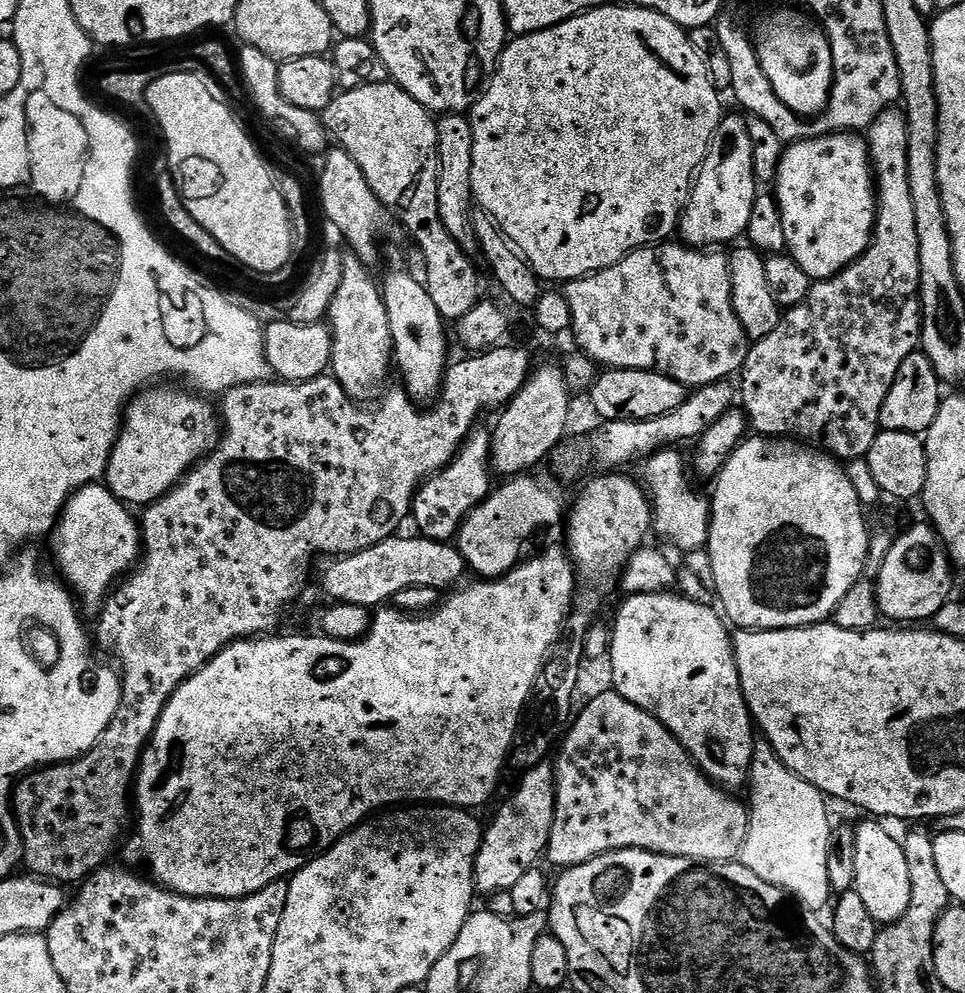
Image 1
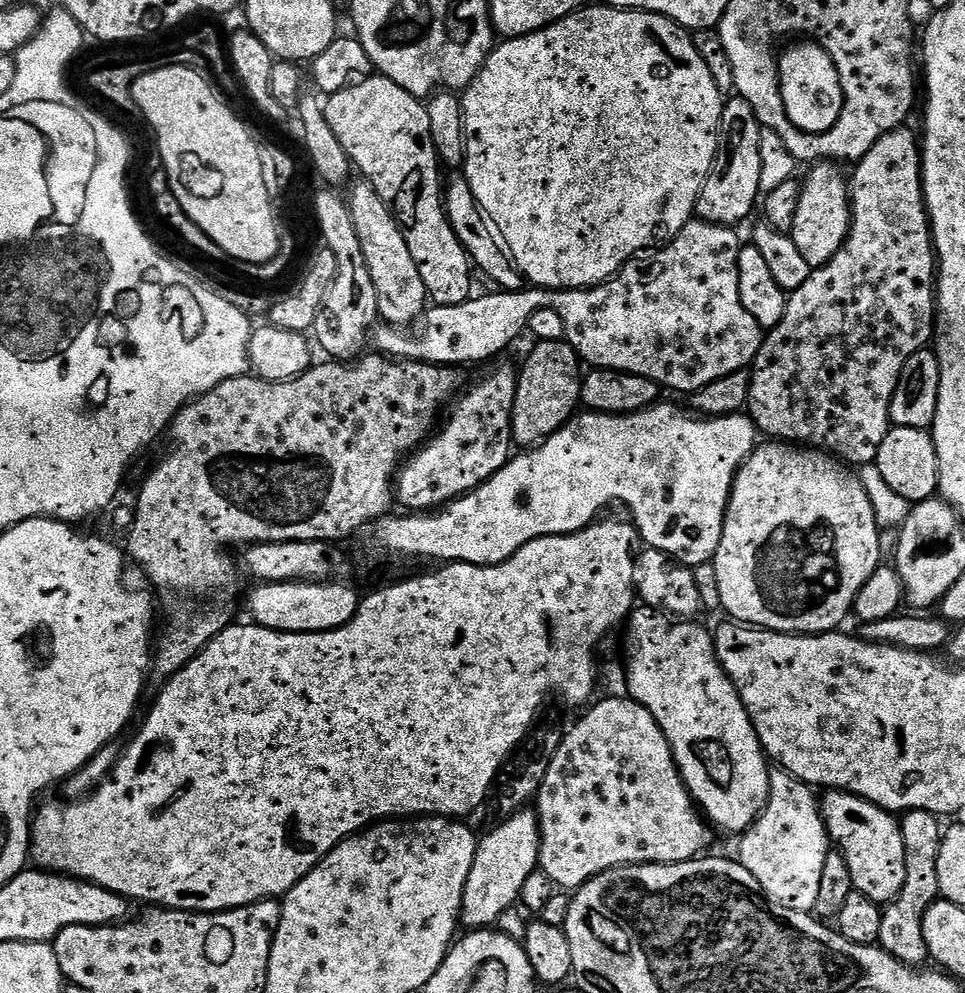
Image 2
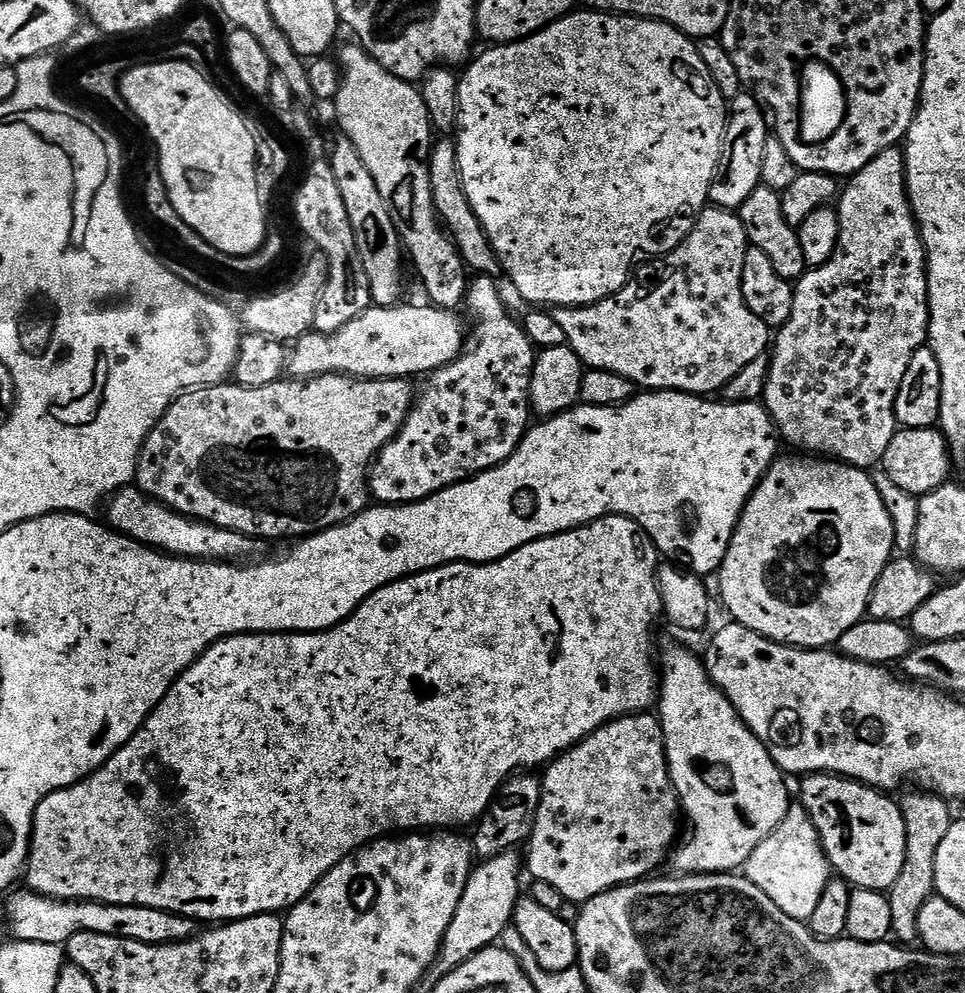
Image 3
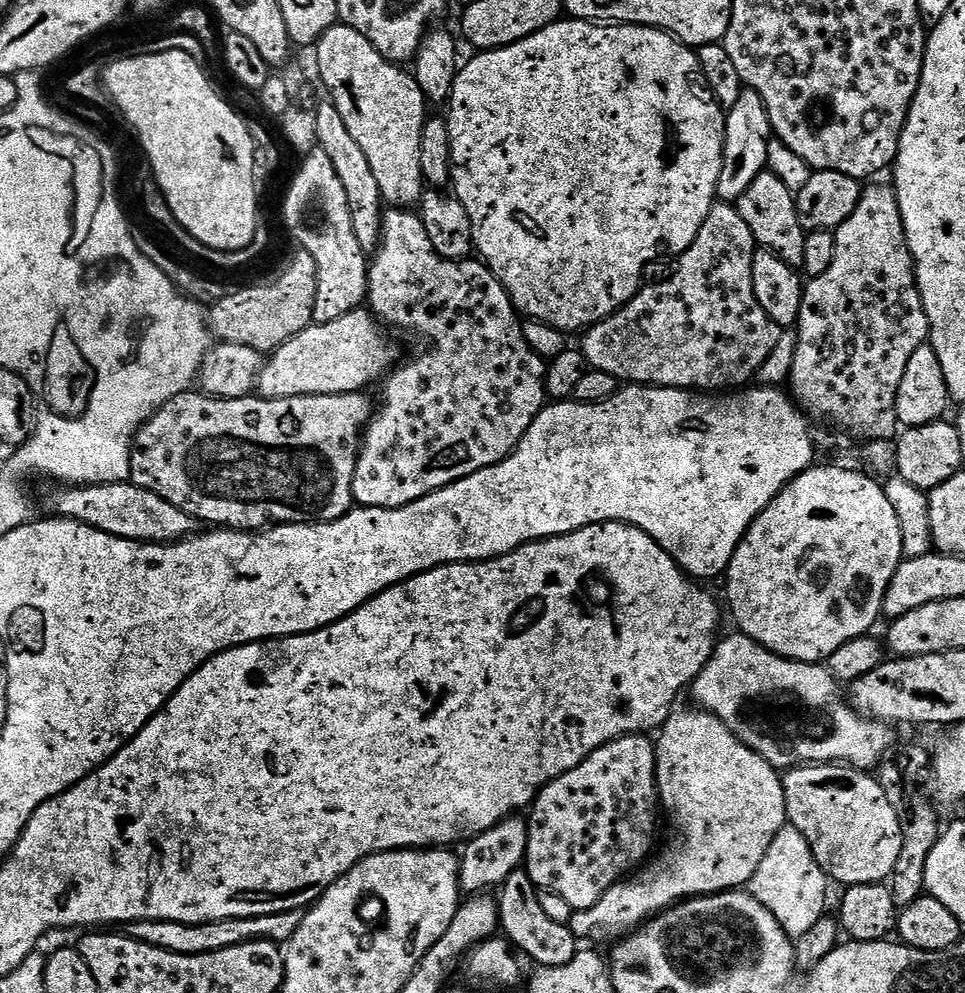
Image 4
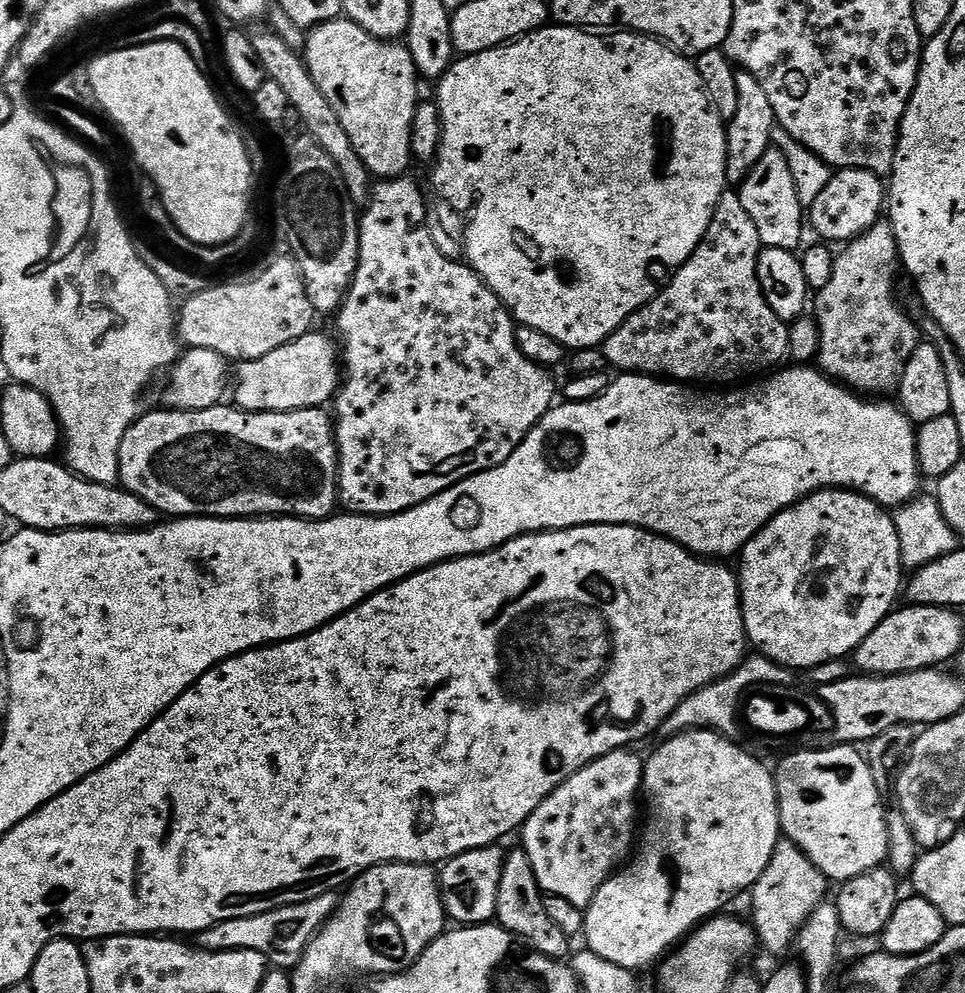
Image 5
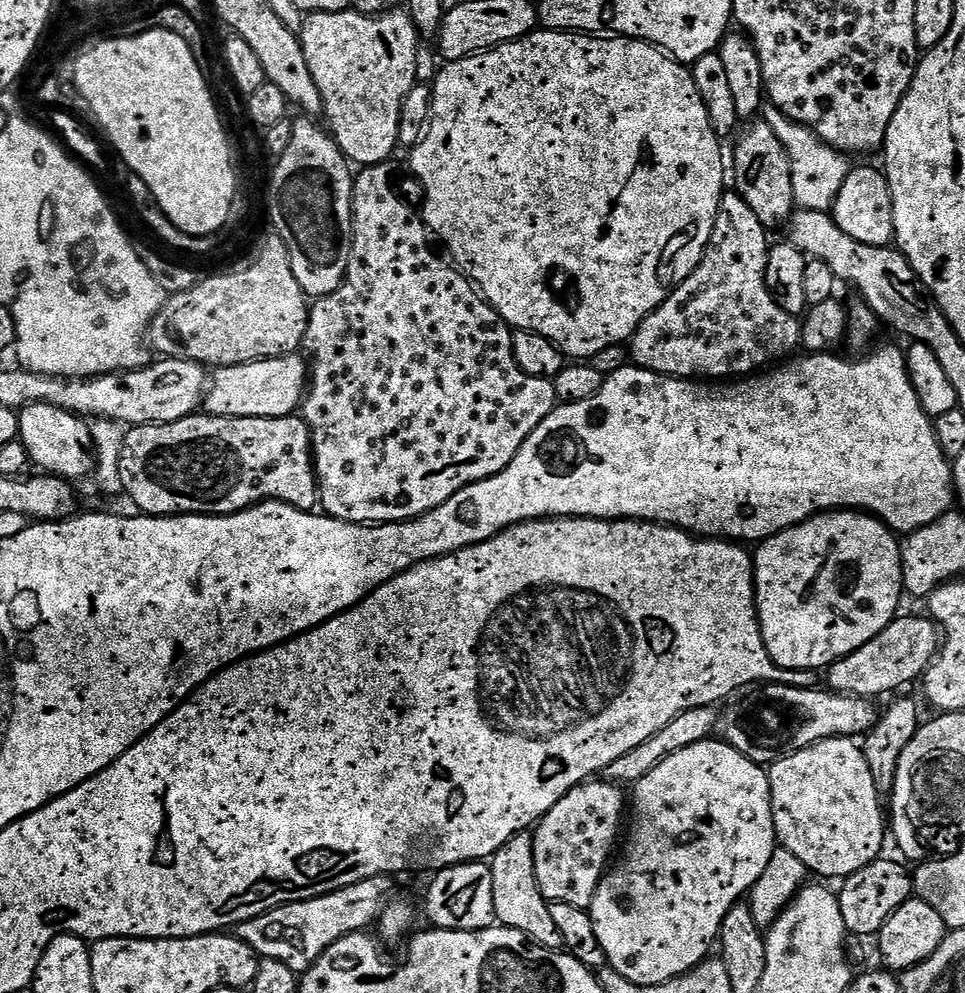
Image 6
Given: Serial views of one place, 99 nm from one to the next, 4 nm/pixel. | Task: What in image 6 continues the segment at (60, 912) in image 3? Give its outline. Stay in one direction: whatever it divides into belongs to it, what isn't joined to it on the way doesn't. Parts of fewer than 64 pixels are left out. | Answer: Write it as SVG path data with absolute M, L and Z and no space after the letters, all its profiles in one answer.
M375 876L354 886L334 890L330 894L283 904L235 925L234 932L242 942L256 951L257 956L265 960L286 962L290 970L303 974L314 966L317 958L331 944L338 942L338 938L352 932L364 932L367 924L377 923L380 913L386 907L386 901L393 895L392 882L387 876Z

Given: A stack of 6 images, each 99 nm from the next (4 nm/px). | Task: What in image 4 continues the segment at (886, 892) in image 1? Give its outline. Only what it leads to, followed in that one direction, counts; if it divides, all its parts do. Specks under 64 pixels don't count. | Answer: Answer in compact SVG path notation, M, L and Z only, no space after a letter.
M833 762L831 764L805 764L803 766L790 768L783 773L782 779L784 782L784 797L786 798L788 824L799 830L802 834L802 838L806 838L806 842L810 846L814 858L824 867L825 873L827 873L835 883L837 880L838 883L844 884L843 886L851 886L853 884L878 884L887 881L889 877L891 877L892 871L894 870L894 862L898 862L898 854L902 854L900 816L894 810L894 806L890 806L890 798L886 798L880 781L875 775L846 764Z

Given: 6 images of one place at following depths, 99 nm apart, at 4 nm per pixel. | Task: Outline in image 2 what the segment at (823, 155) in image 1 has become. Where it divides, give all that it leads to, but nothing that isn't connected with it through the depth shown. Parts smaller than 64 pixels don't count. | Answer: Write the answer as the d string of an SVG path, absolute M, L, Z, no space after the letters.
M816 162L811 165L808 177L803 177L798 198L798 210L794 214L794 226L791 230L794 246L802 253L802 258L810 262L813 270L820 268L830 258L838 254L848 237L848 228L852 224L852 201L850 184L832 162Z

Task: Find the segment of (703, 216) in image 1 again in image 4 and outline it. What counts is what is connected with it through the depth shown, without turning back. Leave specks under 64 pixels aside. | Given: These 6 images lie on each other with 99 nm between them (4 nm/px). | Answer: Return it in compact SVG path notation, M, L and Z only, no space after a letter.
M745 87L744 92L738 98L738 102L734 102L734 106L727 109L724 121L722 174L718 174L718 186L716 187L717 197L721 201L735 202L739 200L742 194L746 194L750 182L754 182L754 178L758 178L758 174L766 171L768 167L768 141L773 139L773 136L772 123L770 122L768 111L762 102L762 98L752 88Z

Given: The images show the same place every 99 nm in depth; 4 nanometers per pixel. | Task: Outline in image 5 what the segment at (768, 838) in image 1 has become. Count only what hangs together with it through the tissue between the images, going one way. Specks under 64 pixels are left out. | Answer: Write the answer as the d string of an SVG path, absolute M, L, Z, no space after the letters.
M782 842L774 850L766 870L750 889L752 917L750 923L756 930L761 949L780 956L788 947L793 947L798 933L808 923L808 916L825 899L825 876L817 870L798 845Z

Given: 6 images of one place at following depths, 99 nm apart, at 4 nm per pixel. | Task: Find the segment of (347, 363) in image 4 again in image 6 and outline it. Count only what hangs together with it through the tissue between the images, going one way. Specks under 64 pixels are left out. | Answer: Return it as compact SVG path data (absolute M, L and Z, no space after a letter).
M300 354L275 356L269 360L255 360L249 364L217 368L211 377L202 408L210 416L291 416L301 407L309 383L310 368L305 357Z

